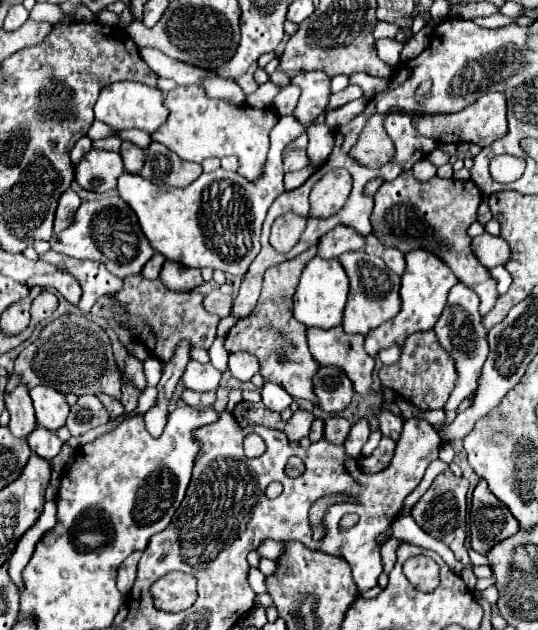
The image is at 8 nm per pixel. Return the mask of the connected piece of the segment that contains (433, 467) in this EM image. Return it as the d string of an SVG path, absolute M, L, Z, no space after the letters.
M436 459L430 463L428 466L425 475L418 485L418 487L406 497L404 505L406 507L412 507L418 499L427 491L429 486L432 484L436 476L441 472L444 472L448 468L448 465L442 462L440 459Z

